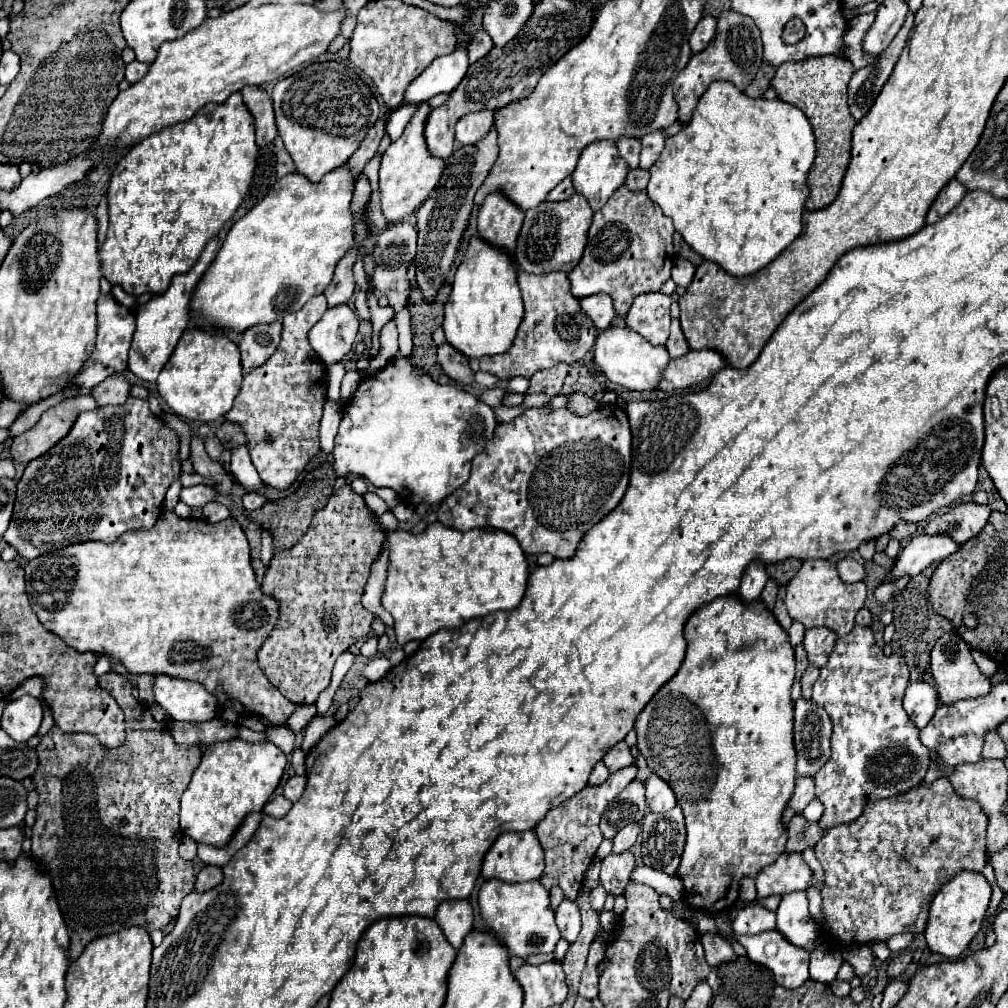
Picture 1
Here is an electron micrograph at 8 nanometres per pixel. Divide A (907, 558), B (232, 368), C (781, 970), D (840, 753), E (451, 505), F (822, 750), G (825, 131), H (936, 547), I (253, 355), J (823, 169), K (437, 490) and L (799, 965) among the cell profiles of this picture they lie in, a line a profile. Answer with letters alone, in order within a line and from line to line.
A H
B
C L
D
E
F
G J
I
K

